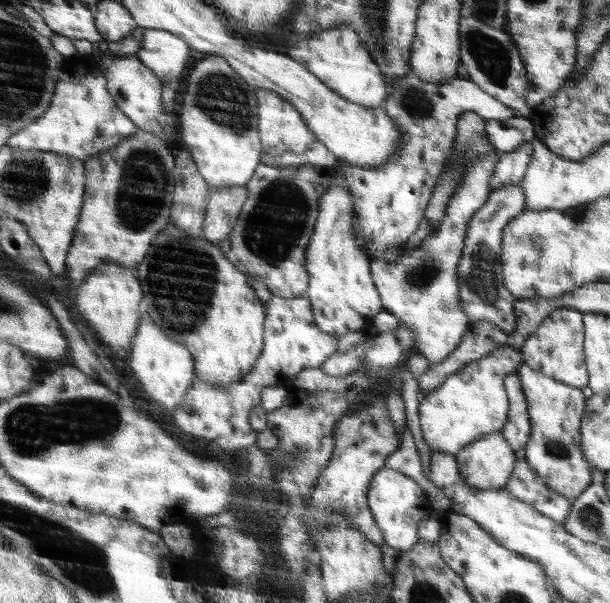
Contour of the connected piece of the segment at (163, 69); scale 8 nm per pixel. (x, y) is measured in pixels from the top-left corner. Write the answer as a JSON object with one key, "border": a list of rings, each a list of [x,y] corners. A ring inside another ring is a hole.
{"border":[[[144,29],[140,60],[160,78],[161,82],[179,81],[185,70],[191,48],[185,39],[163,29]]]}

